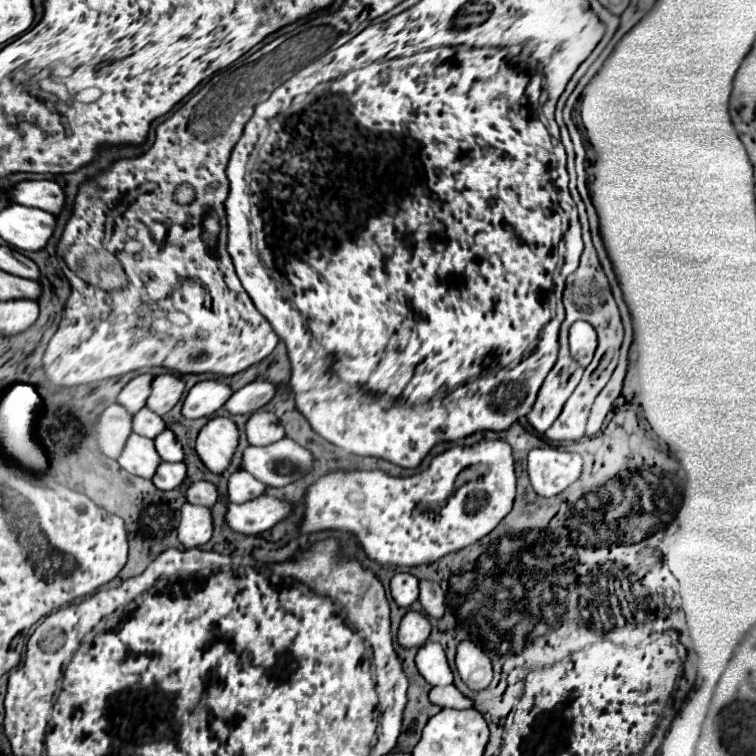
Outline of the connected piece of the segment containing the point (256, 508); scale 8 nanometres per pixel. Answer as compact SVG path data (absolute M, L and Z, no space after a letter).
M262 495L242 505L230 503L228 513L226 513L226 523L234 531L248 533L248 535L260 535L272 529L276 523L284 521L290 513L292 513L290 501Z

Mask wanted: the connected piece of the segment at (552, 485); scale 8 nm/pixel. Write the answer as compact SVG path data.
M540 447L528 453L528 477L534 491L542 497L554 497L580 477L582 457L556 447Z

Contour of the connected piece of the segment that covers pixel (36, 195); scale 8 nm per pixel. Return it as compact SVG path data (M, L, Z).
M22 181L14 187L12 201L58 215L64 207L66 193L56 181Z

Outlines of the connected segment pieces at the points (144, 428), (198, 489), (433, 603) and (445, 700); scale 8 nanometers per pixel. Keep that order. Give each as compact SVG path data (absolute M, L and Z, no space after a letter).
M148 407L140 409L140 413L134 415L134 433L142 435L142 437L148 437L148 439L156 439L164 429L164 421L160 415L156 415L154 411L150 411Z
M196 481L188 487L186 491L186 499L192 505L206 505L212 507L218 501L218 489L214 483L210 481Z
M420 581L420 603L424 607L424 611L430 615L430 617L442 617L444 613L444 593L440 589L440 585L436 581Z
M454 685L444 687L432 687L430 689L430 701L440 707L452 707L452 709L468 709L472 707L472 699L462 695Z

